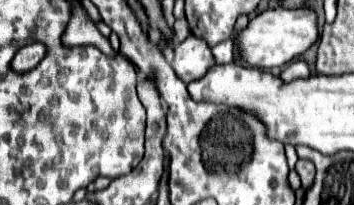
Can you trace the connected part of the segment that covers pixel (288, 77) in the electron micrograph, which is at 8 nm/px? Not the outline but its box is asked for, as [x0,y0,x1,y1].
[280,62,308,82]

